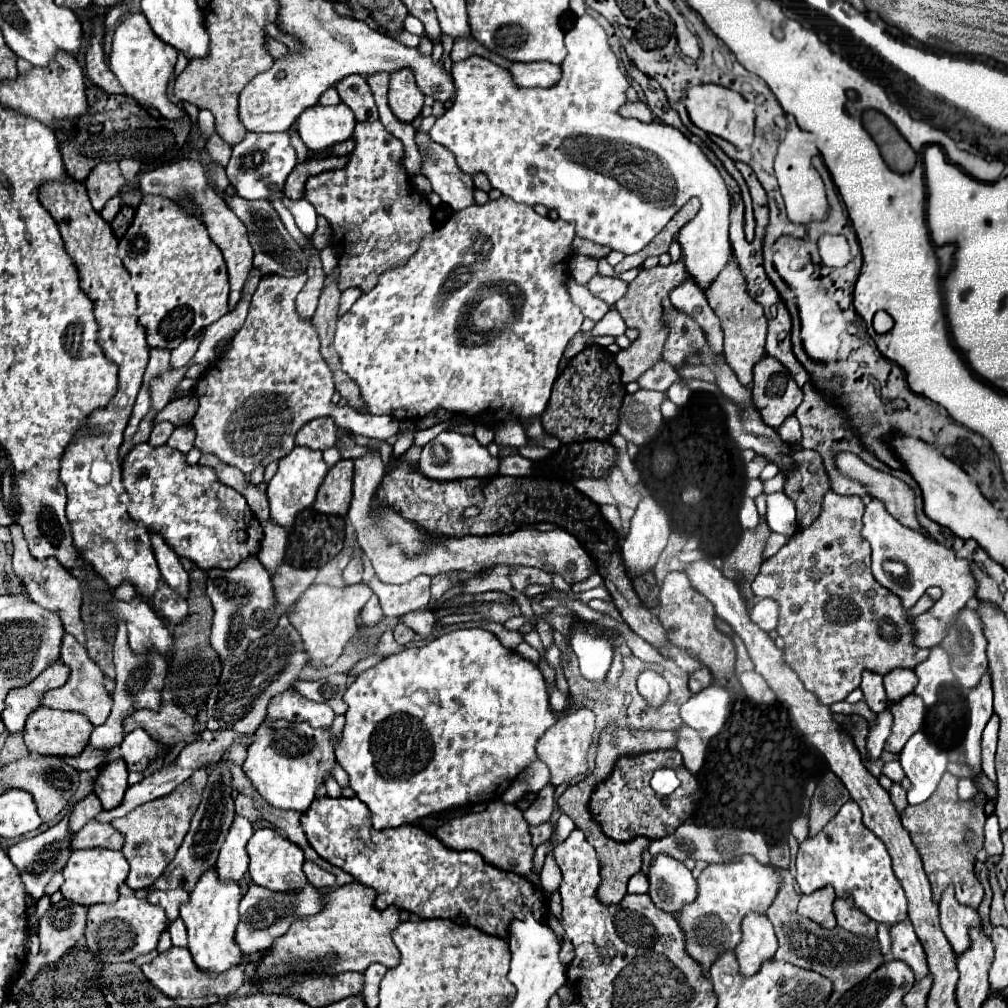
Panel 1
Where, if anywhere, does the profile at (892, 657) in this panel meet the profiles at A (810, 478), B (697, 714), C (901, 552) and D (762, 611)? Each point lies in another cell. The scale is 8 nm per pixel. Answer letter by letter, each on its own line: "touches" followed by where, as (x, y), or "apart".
A: touches (819, 514)
B: apart
C: touches (871, 566)
D: touches (778, 607)

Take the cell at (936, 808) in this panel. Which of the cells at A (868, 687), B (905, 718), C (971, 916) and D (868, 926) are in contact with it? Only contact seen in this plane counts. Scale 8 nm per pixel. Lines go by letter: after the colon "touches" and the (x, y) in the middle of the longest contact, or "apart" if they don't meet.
A: apart
B: apart
C: touches (955, 898)
D: apart

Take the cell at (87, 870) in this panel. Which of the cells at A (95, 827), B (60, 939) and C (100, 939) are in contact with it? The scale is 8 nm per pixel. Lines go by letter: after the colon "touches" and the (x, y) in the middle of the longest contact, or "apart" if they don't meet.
A: touches (97, 846)
B: touches (76, 902)
C: touches (108, 902)

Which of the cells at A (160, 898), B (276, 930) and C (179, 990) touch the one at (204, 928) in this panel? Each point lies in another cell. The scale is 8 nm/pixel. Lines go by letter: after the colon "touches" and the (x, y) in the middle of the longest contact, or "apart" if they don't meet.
A: touches (182, 904)
B: touches (236, 927)
C: touches (207, 970)

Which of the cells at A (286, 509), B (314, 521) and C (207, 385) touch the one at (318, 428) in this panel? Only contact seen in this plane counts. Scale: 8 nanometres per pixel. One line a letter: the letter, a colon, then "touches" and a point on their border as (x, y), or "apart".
A: touches (309, 448)
B: apart
C: touches (310, 421)

